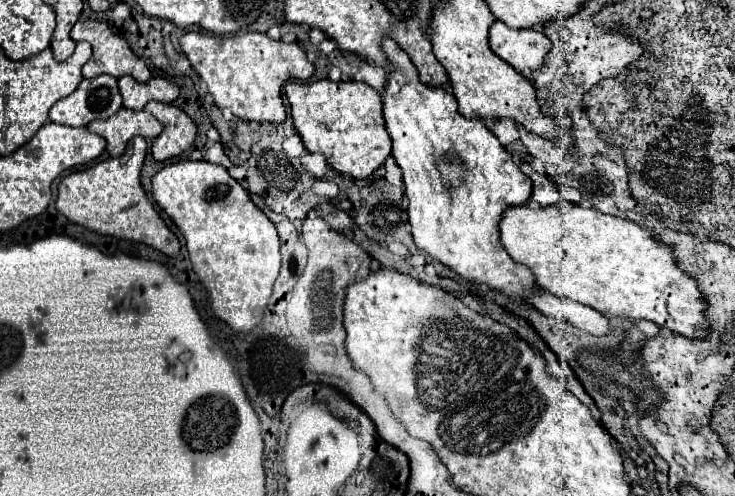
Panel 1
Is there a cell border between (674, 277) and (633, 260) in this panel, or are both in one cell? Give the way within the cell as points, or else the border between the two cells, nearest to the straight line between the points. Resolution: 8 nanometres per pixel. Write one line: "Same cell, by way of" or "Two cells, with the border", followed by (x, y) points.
Same cell, by way of (655, 267)

